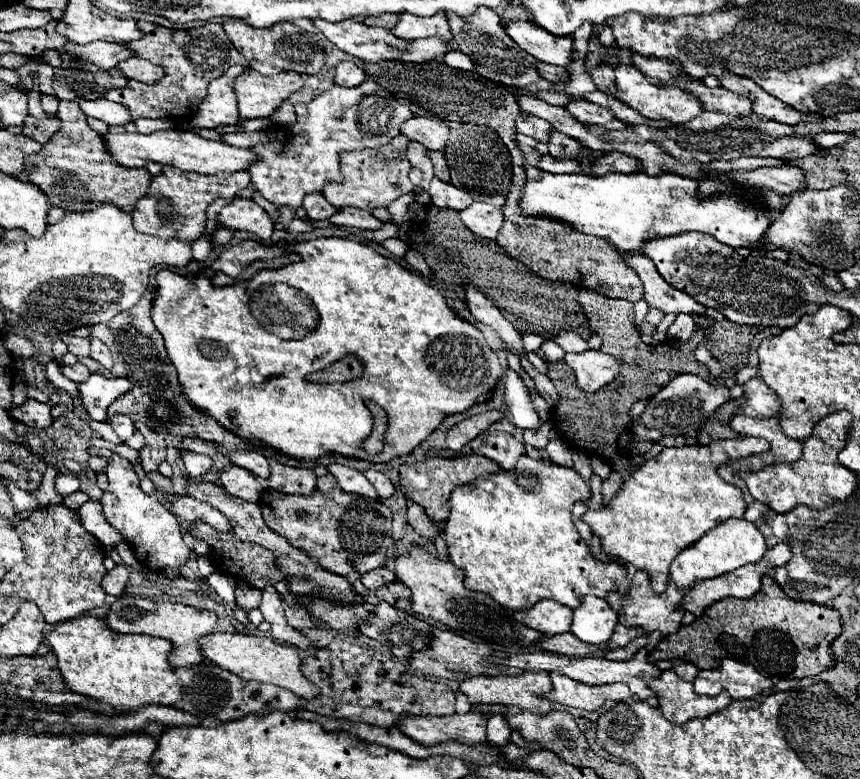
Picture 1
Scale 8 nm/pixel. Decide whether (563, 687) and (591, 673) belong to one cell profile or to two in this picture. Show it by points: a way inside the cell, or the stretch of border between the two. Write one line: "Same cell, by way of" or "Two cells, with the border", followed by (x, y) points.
Two cells, with the border (550, 673), (558, 672), (570, 679), (574, 679), (574, 681), (593, 686), (623, 683), (630, 688), (635, 698)

